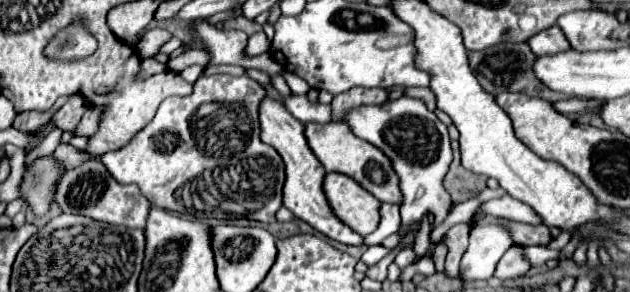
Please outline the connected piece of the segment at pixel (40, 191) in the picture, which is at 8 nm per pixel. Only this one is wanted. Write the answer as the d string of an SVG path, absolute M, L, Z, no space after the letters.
M55 156L37 158L35 162L25 166L25 176L23 176L23 182L21 182L21 198L27 202L27 208L31 208L31 212L37 218L49 214L49 210L53 208L53 204L55 204L55 184L59 184L59 180L65 172L67 170L57 162Z

